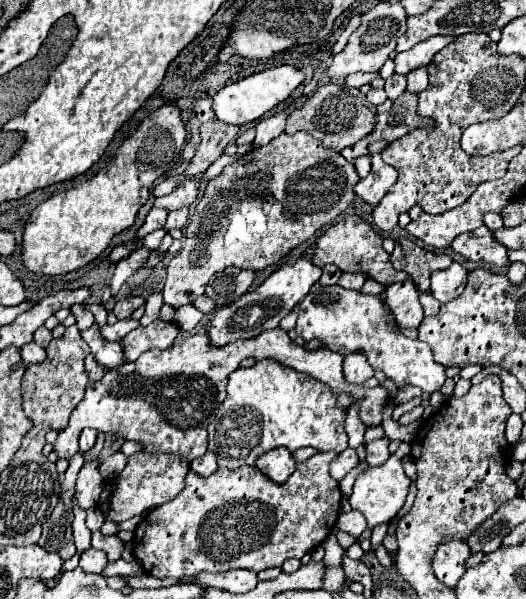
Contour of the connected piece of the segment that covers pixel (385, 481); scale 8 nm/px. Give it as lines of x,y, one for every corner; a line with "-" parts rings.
396,451
384,465
370,467
368,471
364,471
354,481
352,495
350,495
350,503
352,503
352,509
360,511
366,517
368,529
374,529
376,525
382,525
382,523
390,523
398,515
398,511
404,507
404,503
406,503
410,479
406,477
406,473
402,469
400,459
402,459
402,453

